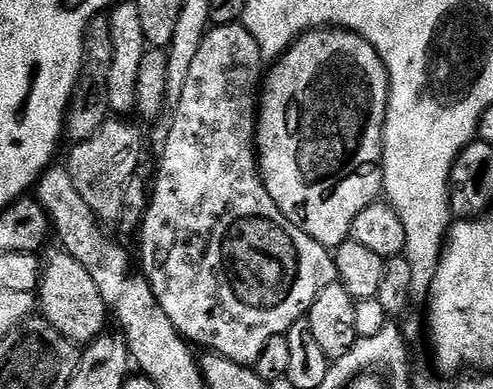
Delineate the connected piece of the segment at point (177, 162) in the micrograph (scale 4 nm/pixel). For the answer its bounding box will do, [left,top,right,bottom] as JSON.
[140,24,333,366]

